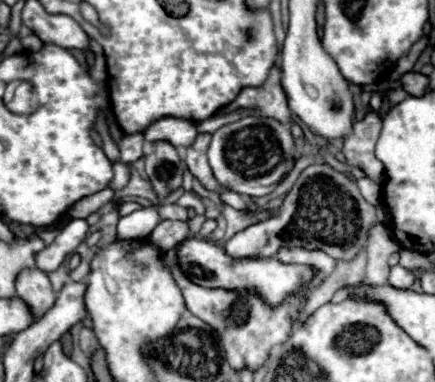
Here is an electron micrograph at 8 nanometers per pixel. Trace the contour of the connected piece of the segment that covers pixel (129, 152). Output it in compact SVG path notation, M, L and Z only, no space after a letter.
M122 132L120 140L116 142L118 150L120 150L120 160L126 164L136 162L142 156L142 142L144 142L144 138L140 132L136 132L136 134Z

